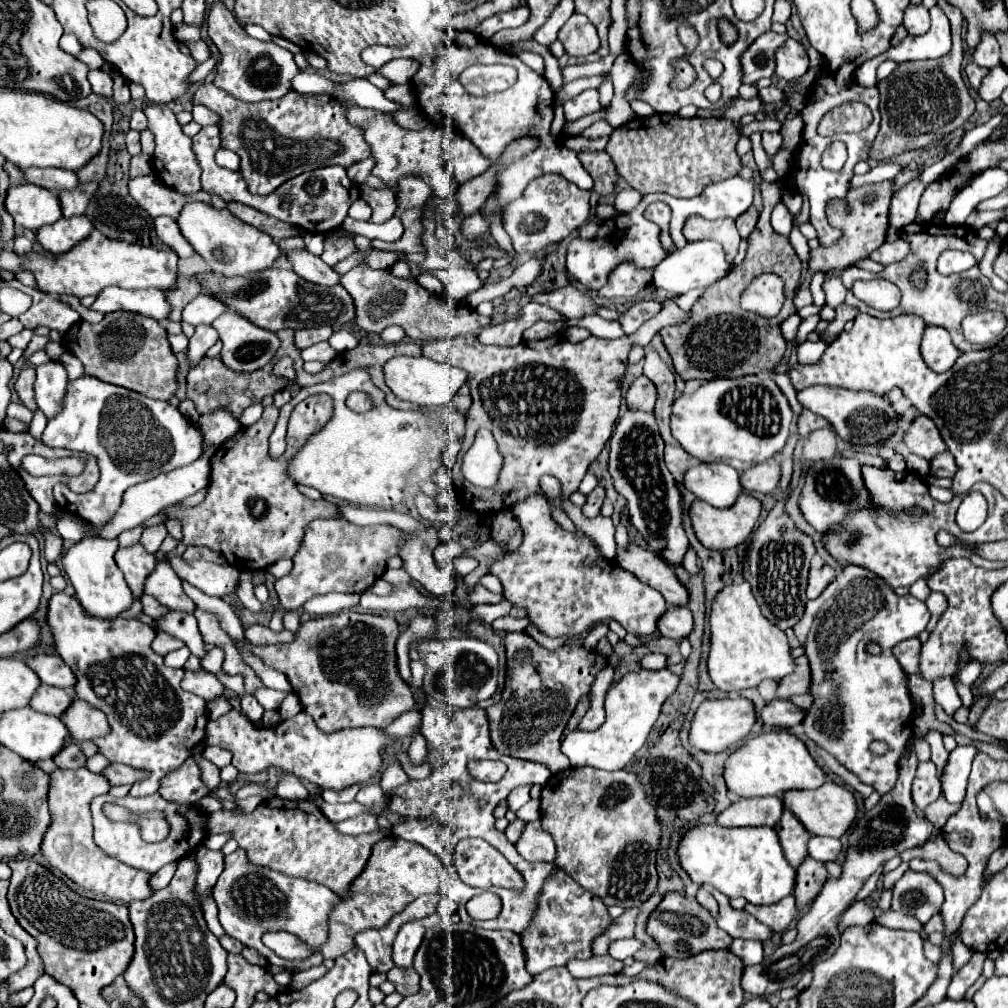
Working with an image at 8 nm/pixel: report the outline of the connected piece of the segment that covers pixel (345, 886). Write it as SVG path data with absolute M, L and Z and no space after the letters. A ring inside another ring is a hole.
M282 798L262 802L252 814L232 814L228 810L210 812L206 826L210 834L234 832L234 840L248 852L248 858L254 864L264 864L286 876L314 880L340 896L348 896L350 884L364 870L372 854L372 846L386 836L386 830L382 828L376 834L340 834L314 802Z

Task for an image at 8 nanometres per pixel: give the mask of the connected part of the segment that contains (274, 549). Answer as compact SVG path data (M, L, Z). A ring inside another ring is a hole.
M316 394L302 400L290 416L288 450L282 458L272 460L268 454L268 436L278 418L276 406L266 406L262 418L246 428L240 428L230 440L218 446L212 456L212 476L204 502L194 508L178 508L186 546L206 546L220 552L226 562L236 568L264 570L282 558L292 558L304 538L304 528L316 518L338 518L336 504L320 498L310 500L298 492L296 482L288 474L290 460L304 448L308 438L316 434L332 418L332 398Z

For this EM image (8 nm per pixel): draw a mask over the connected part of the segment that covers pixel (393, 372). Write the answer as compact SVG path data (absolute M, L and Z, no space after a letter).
M424 356L392 358L384 364L384 376L386 376L386 384L400 400L412 402L416 406L426 406L426 408L446 406L452 400L452 396L462 388L462 384L468 380L468 372L464 372L462 368L452 366L452 364L440 364Z

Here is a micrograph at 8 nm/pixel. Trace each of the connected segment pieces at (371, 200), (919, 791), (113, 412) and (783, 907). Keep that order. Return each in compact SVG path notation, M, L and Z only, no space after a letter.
M362 186L361 198L370 204L372 208L370 222L374 224L382 224L390 220L396 212L396 196L392 190L372 190L372 188Z
M932 760L920 762L916 770L916 778L912 784L912 796L914 804L924 810L930 802L934 802L940 796L940 780L938 780L938 770Z
M86 374L76 380L68 380L64 406L48 420L42 442L46 446L64 446L68 450L94 454L98 458L100 480L96 490L74 494L68 486L54 486L54 498L58 500L56 504L60 510L82 516L98 528L106 526L116 508L120 508L126 488L190 464L202 454L202 434L198 426L182 416L178 408Z
M788 896L776 904L770 906L754 906L754 904L746 904L744 912L752 914L758 922L770 926L774 932L784 932L800 914L800 910L796 908L796 900L794 896Z

